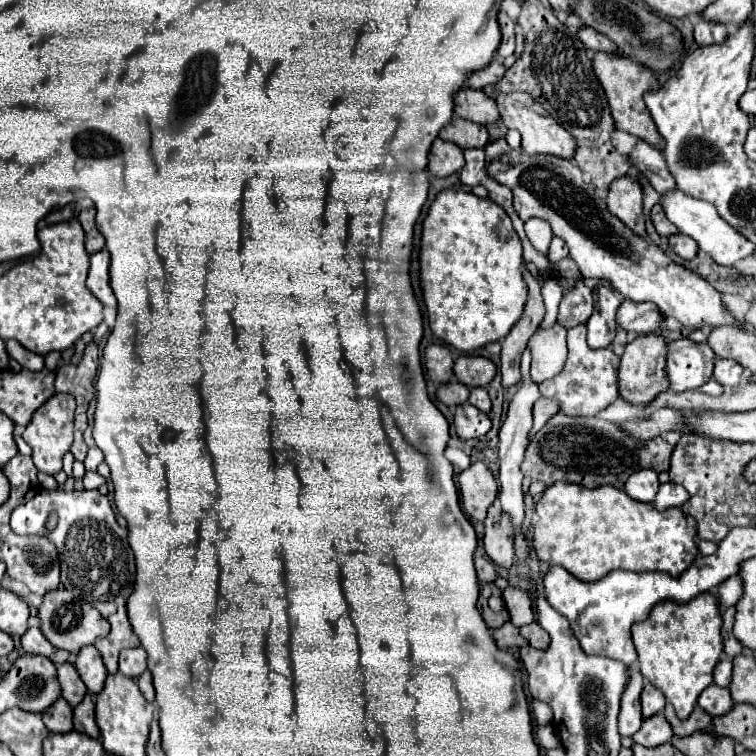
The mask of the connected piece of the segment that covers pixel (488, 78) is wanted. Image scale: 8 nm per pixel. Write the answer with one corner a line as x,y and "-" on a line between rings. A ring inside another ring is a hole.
493,60
485,70
479,70
477,74
471,74
469,80
467,80
467,86
481,90
481,88
487,86
487,84
499,82
499,80
503,78
503,74
505,74
505,66
499,64
497,60

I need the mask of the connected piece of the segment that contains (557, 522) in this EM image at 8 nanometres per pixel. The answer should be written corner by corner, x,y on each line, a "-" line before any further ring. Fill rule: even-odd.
555,482
543,492
541,500
537,502
537,520
533,524
531,548
535,550
541,562
563,566
575,578
585,582
599,580
615,568
633,570
633,572
659,570
671,576
679,576
691,566
691,562
697,556
697,544
695,544
695,538
689,534
687,516
681,512
681,508
669,508
665,512
659,512
651,504
629,498
619,488
599,486
591,490
571,482

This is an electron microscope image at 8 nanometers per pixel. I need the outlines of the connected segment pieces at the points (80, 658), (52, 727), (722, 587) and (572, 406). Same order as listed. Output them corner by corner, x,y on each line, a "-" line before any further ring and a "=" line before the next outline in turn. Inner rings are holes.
83,646
73,660
73,666
77,668
81,680
85,682
85,686
91,694
101,692
107,670
105,670
105,664
101,662
101,654
95,646
=
59,698
53,706
49,706
45,712
43,712
43,722
47,726
49,732
71,732
73,730
73,708
63,700
=
737,576
727,578
723,584
719,584
715,596
719,600
721,610
725,610
729,606
735,606
737,604
737,598
741,596
741,578
737,578
=
575,326
567,334
569,344
569,358
565,362
565,368
551,380
545,380
539,384
539,390
547,398
555,398
561,402
561,412
567,416
595,416
603,408
607,408
611,402
619,398
617,390
617,370
619,370
619,356
613,354
613,350
591,350
585,340
587,328

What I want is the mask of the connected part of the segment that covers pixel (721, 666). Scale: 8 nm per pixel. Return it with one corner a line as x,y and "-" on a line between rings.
725,654
721,656
719,664
715,666
713,678
715,678
717,686
729,686
731,684
731,660

